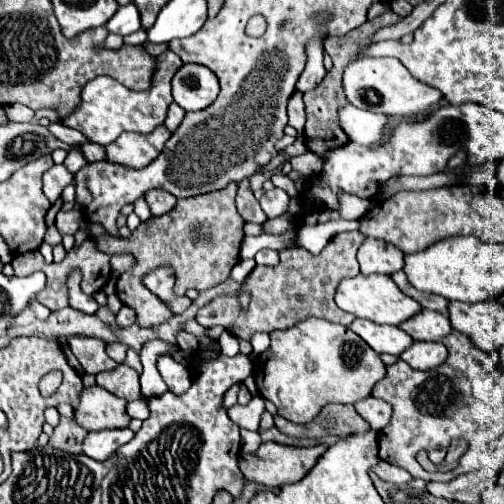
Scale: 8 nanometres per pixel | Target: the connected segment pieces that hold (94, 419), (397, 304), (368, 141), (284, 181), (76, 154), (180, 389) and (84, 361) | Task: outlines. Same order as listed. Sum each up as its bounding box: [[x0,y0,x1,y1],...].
[[74,386,130,432],[336,274,422,326],[340,106,388,146],[270,172,298,198],[64,146,88,172],[158,356,190,394],[68,336,116,374]]

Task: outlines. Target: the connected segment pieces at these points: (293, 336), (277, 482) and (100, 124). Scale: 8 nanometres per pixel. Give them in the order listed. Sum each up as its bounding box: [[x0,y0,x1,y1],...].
[[254,318,386,424],[240,442,328,488],[64,50,182,146]]

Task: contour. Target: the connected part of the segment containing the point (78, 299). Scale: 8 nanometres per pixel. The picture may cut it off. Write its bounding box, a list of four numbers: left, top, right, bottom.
[68,268,98,314]

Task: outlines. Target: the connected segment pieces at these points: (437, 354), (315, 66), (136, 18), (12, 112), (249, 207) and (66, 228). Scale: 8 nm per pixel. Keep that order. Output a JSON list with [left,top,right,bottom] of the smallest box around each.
[[400,342,448,370],[296,38,326,92],[106,4,142,36],[3,103,34,122],[236,180,266,224],[56,210,82,234]]

